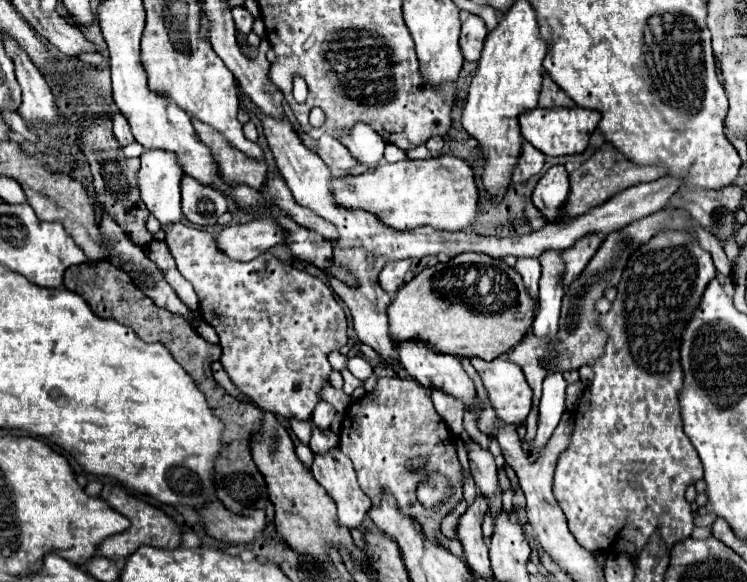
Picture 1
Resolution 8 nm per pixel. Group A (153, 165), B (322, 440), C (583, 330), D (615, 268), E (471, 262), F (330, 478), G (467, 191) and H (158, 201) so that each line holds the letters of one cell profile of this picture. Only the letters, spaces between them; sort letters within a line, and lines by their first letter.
A H
B
C D
E
F
G

